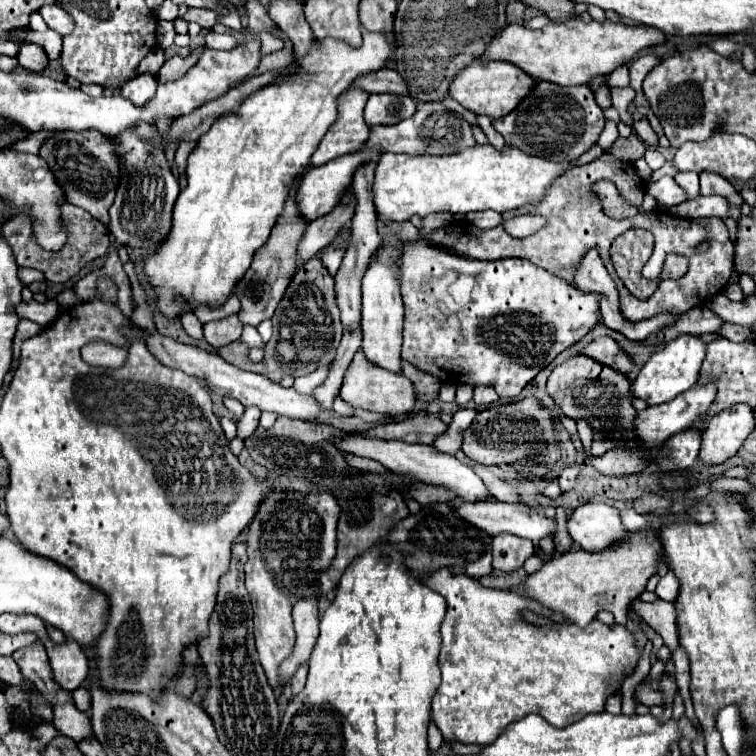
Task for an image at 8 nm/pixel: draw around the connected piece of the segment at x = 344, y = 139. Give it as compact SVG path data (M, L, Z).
M347 89L337 99L337 121L327 129L317 151L311 157L313 167L337 159L345 153L359 151L369 139L369 127L363 119L363 109L369 95L361 89Z

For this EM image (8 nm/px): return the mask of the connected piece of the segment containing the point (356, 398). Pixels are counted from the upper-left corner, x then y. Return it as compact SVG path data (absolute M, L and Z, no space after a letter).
M361 351L355 353L345 379L343 379L343 387L341 387L341 399L347 401L353 407L361 407L367 411L377 411L377 413L387 413L395 419L401 419L403 415L411 413L417 401L417 393L415 393L415 385L403 375L403 373L393 373L389 369L383 367L369 367L365 363L365 355Z

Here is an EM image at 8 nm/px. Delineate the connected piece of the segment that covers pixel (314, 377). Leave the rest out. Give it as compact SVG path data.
M329 363L329 365L323 365L321 369L315 369L313 373L309 373L309 375L303 375L303 377L297 377L295 379L295 383L293 383L293 387L297 389L297 391L301 391L301 393L307 393L307 395L311 395L325 379L327 379L327 373L329 373L329 367L331 367L333 363Z

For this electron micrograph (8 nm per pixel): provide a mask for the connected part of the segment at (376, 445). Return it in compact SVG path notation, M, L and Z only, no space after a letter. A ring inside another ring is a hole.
M351 437L345 441L337 441L337 447L341 447L347 453L359 455L359 457L369 457L385 465L387 469L395 471L397 475L411 477L429 485L445 487L449 493L453 493L459 501L463 503L477 503L477 501L491 501L495 499L487 485L481 481L481 477L463 461L459 461L455 455L441 453L435 447L429 445L409 445L403 441L381 441L381 439L365 439L365 437Z

